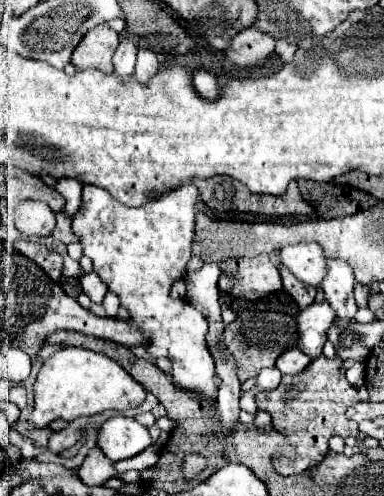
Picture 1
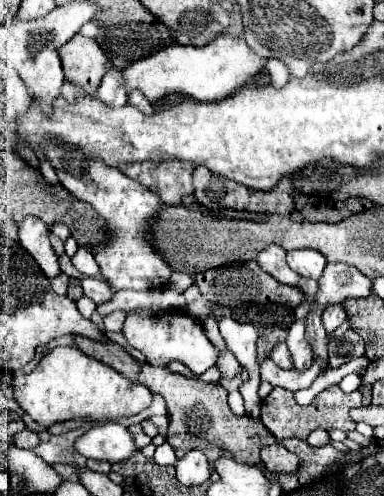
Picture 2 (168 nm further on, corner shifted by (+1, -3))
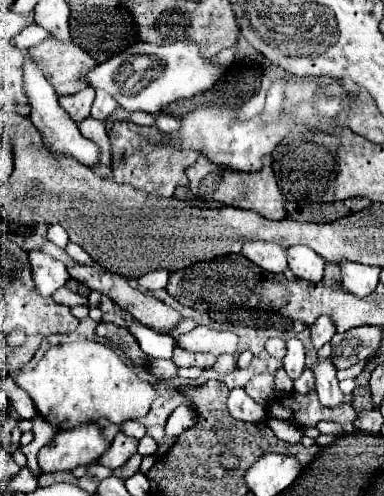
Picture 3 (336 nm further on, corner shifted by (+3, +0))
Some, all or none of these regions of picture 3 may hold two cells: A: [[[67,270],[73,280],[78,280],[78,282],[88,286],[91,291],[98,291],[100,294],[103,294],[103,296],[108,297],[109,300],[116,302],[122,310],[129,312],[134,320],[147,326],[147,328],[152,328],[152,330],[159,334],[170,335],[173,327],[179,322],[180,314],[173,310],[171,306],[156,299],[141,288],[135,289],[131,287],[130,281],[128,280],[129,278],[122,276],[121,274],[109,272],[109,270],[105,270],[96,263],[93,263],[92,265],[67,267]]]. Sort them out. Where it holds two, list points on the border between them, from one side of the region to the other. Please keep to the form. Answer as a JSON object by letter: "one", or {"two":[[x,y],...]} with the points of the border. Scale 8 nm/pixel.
{"A":"one"}

